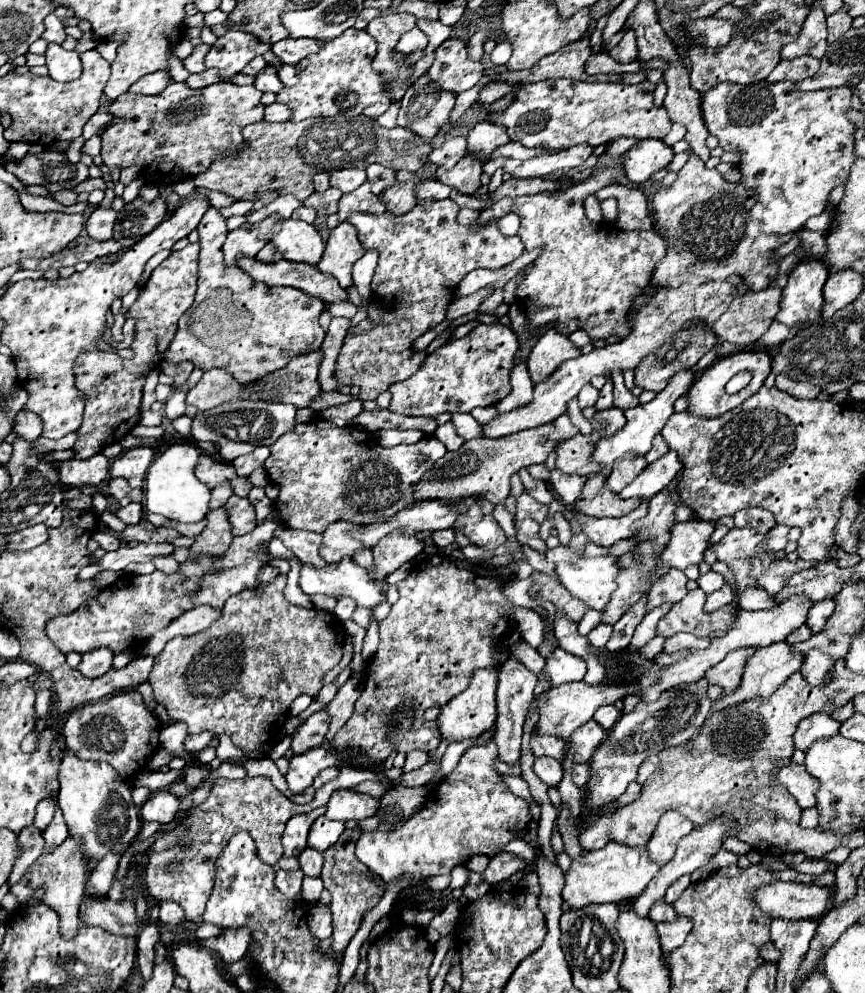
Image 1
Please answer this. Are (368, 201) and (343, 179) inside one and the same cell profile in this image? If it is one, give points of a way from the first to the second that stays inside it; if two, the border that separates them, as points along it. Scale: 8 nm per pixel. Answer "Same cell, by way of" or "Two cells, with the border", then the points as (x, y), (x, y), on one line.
Two cells, with the border (344, 194), (348, 194), (353, 190), (358, 190), (359, 186), (362, 186), (367, 180)

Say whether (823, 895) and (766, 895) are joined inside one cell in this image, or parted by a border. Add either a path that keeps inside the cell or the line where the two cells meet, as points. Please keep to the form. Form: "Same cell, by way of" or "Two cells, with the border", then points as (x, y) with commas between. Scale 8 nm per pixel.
Same cell, by way of (799, 905)

